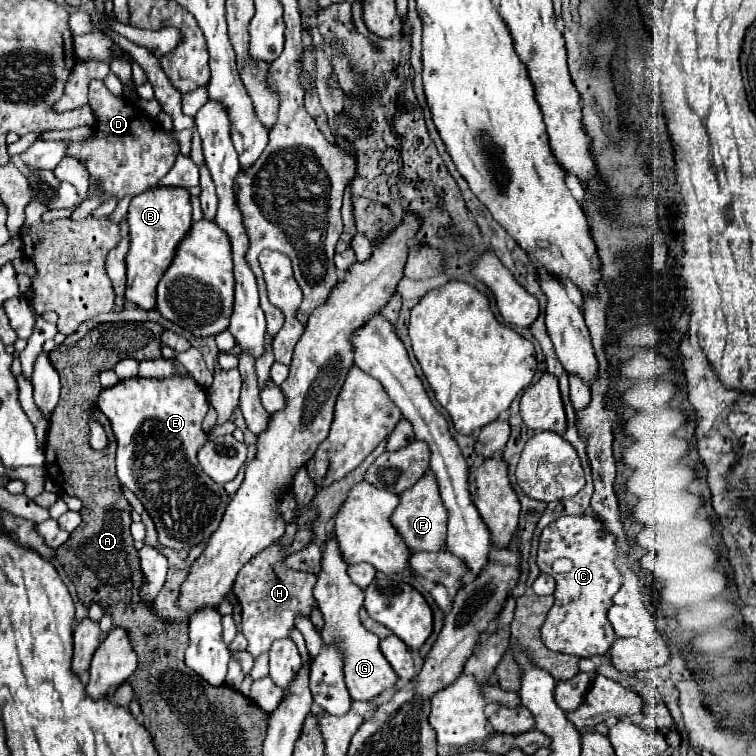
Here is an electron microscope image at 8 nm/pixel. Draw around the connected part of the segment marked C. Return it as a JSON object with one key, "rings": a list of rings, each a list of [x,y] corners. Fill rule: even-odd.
{"rings":[[[592,514],[562,516],[542,532],[536,564],[556,580],[554,606],[542,626],[542,640],[550,650],[574,654],[578,658],[602,656],[608,652],[616,636],[606,614],[612,606],[612,596],[622,584],[614,560],[616,538],[608,534]]]}

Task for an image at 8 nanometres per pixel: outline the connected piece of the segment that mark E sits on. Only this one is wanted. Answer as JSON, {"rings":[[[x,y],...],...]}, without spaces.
{"rings":[[[136,376],[122,380],[112,388],[104,388],[96,398],[96,406],[108,416],[118,442],[118,480],[122,482],[122,486],[130,488],[146,506],[148,514],[156,524],[160,544],[170,546],[174,550],[190,550],[194,544],[208,540],[218,528],[230,498],[220,484],[212,482],[212,478],[204,474],[196,460],[196,452],[208,440],[206,432],[202,432],[202,420],[210,408],[206,400],[206,390],[198,386],[192,378],[152,380]]]}

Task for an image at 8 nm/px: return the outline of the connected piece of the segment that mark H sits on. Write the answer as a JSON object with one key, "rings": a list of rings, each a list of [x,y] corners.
{"rings":[[[304,508],[298,516],[298,532],[296,538],[292,542],[290,548],[280,548],[278,544],[272,544],[270,548],[262,550],[260,554],[256,554],[240,572],[234,584],[234,592],[238,596],[238,602],[242,604],[242,634],[248,640],[248,652],[256,658],[262,652],[270,650],[270,644],[278,638],[288,638],[290,630],[294,628],[294,618],[296,614],[310,614],[310,608],[314,604],[314,596],[312,596],[312,588],[316,584],[316,576],[314,574],[306,574],[306,572],[294,572],[284,568],[284,556],[290,552],[296,552],[300,548],[304,548],[310,538],[312,532],[306,528],[306,524],[314,518],[314,512]]]}

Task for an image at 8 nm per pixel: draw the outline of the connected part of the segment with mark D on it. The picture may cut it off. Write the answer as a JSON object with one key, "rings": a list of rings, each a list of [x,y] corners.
{"rings":[[[98,80],[90,82],[88,100],[94,112],[92,134],[80,142],[68,138],[62,140],[68,146],[66,156],[78,158],[90,174],[88,198],[98,194],[102,202],[110,198],[120,202],[124,196],[136,196],[150,186],[156,186],[180,154],[180,144],[174,140],[172,130],[164,130],[154,118],[140,112],[134,104],[112,96],[110,90]]]}

